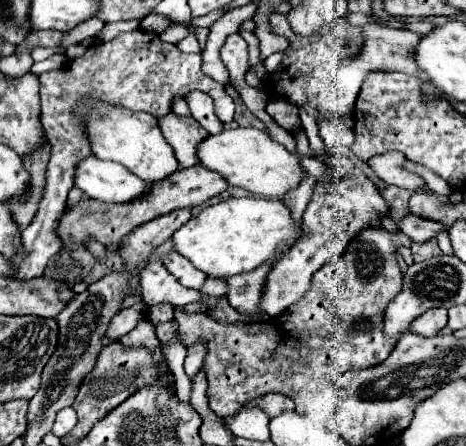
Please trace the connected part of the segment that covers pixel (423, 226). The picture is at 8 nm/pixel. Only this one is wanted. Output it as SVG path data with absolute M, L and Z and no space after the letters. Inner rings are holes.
M415 214L405 216L405 218L399 222L399 228L401 228L403 234L407 234L413 242L419 242L419 244L437 238L439 232L447 232L447 230L449 230L449 228L443 226L441 222L433 222L433 220L415 216Z

